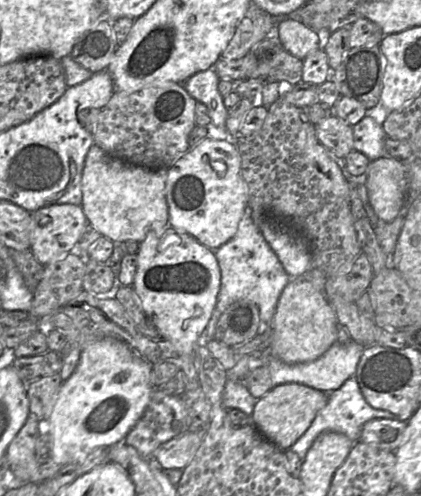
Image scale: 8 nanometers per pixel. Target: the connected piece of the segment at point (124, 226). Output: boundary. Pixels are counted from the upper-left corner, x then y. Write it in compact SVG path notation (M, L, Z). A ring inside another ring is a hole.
M93 144L86 156L82 173L82 208L87 222L102 235L113 242L134 240L141 243L147 233L161 230L168 224L168 204L166 201L166 181L168 168L149 169L134 165L122 159L108 155L99 146Z

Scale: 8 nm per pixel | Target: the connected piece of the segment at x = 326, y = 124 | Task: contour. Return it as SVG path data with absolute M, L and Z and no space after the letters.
M328 115L315 125L319 142L337 160L343 160L354 150L353 126L337 117Z

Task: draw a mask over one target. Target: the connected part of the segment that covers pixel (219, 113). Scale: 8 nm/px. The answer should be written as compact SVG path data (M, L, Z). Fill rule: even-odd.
M215 64L200 71L182 83L184 89L198 102L205 104L209 110L212 124L222 130L228 111L224 106L224 98L218 90L219 77Z

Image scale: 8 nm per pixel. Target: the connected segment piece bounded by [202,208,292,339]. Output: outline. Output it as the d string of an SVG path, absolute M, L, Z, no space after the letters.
M247 208L242 216L236 234L215 250L215 256L221 271L220 290L211 318L202 333L202 339L208 337L211 332L216 332L221 314L230 304L240 299L254 302L260 312L261 326L270 326L279 297L292 277L287 274L263 237L251 216L250 208Z

